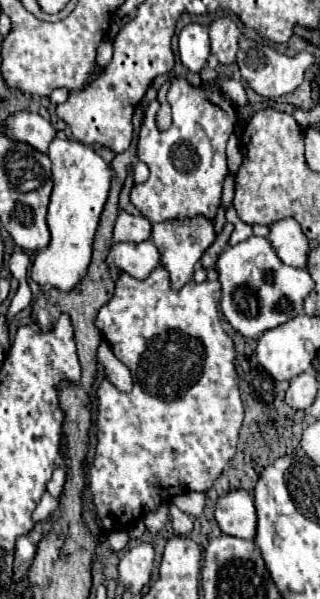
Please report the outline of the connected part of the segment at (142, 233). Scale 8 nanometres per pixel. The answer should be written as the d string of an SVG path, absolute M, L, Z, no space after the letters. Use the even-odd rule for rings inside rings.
M119 211L117 223L113 229L113 239L115 243L119 241L133 241L141 243L151 237L151 223L145 217L135 217L129 215L127 211Z

